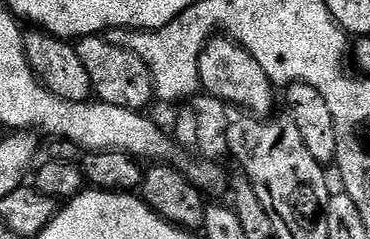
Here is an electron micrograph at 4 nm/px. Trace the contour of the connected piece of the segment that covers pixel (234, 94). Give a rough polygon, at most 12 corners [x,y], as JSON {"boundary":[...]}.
{"boundary":[[227,36],[207,40],[201,90],[258,118],[273,114],[275,84]]}

